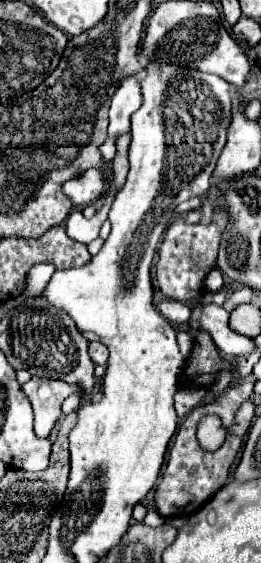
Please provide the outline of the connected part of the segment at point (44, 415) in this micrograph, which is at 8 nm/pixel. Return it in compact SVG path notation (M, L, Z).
M31 377L23 385L25 395L29 397L35 413L35 433L37 437L47 437L53 429L55 421L61 417L61 403L71 393L81 393L77 385L69 385L65 381Z

